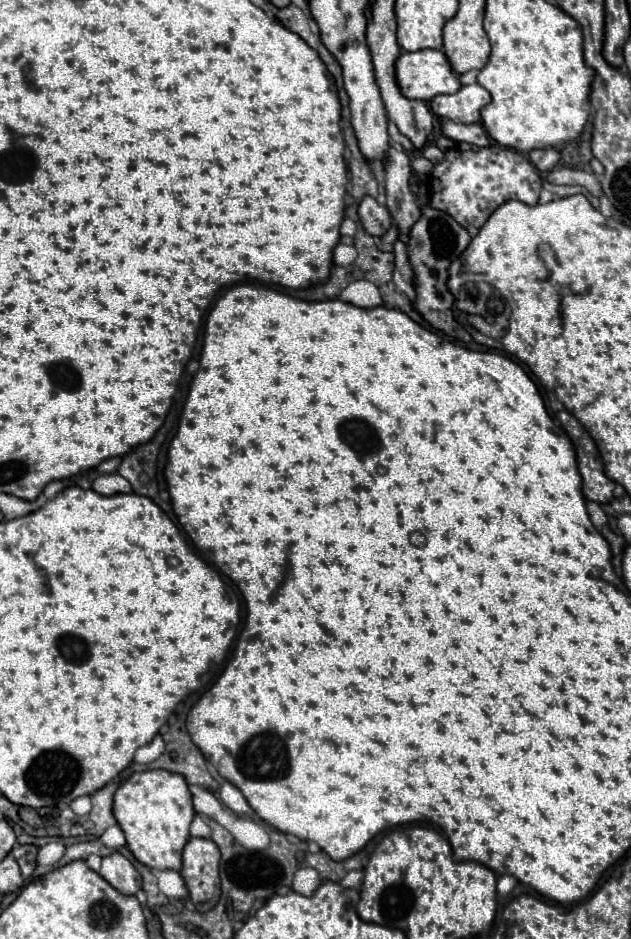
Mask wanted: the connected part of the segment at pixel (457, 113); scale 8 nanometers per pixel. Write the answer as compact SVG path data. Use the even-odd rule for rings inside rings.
M471 84L471 86L463 86L455 94L435 96L429 102L429 106L433 114L439 118L461 122L461 124L473 124L481 120L479 112L489 102L491 102L489 92L479 84Z

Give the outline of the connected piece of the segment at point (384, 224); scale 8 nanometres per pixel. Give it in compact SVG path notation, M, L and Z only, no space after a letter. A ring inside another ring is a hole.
M363 196L359 202L359 218L363 228L371 236L383 236L391 226L391 216L385 206L381 206L373 196Z

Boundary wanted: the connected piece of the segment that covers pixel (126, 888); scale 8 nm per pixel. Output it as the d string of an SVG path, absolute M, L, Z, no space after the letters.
M113 852L103 858L99 874L121 894L135 896L141 888L141 874L133 868L133 864L119 852Z

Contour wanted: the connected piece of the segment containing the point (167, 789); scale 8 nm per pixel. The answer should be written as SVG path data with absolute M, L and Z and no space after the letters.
M147 770L131 774L115 792L113 816L121 826L127 848L141 864L157 870L179 870L181 850L189 840L189 824L195 816L191 792L181 774Z

